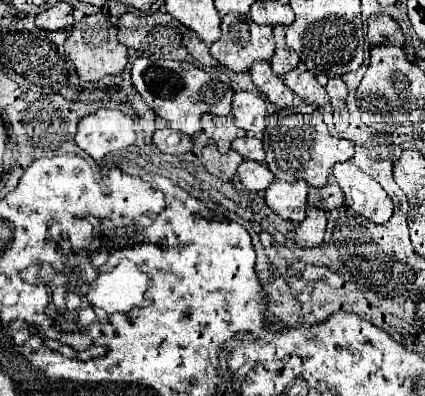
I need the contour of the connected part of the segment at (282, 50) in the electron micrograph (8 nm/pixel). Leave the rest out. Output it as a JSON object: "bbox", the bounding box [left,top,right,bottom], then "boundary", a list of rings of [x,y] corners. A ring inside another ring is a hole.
{"bbox":[270,26,300,76],"boundary":[[[276,26],[276,28],[274,28],[276,52],[274,52],[272,60],[270,60],[270,66],[272,66],[272,70],[274,70],[278,76],[282,76],[284,72],[288,72],[288,70],[296,68],[296,64],[300,62],[298,54],[296,54],[296,52],[292,52],[292,50],[288,48],[288,44],[286,44],[286,40],[284,40],[284,34],[286,34],[284,26]]]}

